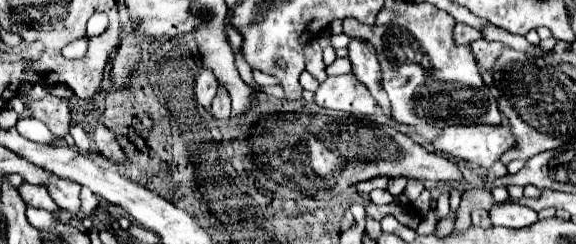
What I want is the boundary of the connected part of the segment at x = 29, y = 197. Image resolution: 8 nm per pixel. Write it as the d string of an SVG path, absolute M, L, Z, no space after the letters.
M23 183L23 185L19 187L19 193L21 193L21 197L23 197L23 201L25 201L27 205L37 205L37 207L39 207L39 205L45 205L47 211L55 211L55 209L57 209L55 201L51 199L49 191L47 191L43 185Z

